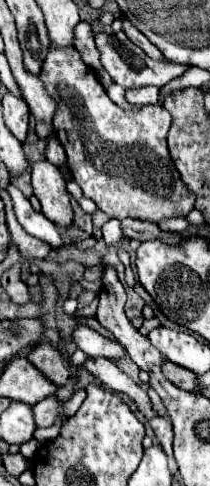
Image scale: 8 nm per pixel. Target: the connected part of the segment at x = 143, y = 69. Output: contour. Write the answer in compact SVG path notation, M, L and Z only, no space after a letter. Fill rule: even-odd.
M97 33L95 35L95 45L97 51L101 53L101 67L113 77L113 81L125 89L133 89L133 87L145 87L145 85L157 85L163 87L167 81L183 75L183 71L187 69L185 65L179 63L157 63L153 59L149 59L145 55L145 51L141 51L141 47L137 47L135 43L127 41L119 41L119 37L115 33Z

